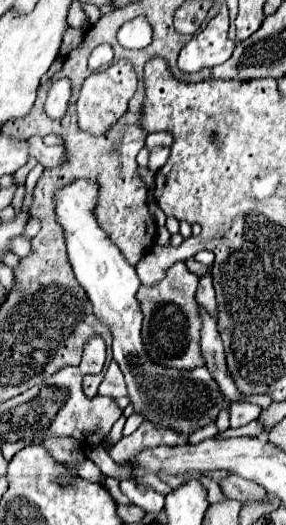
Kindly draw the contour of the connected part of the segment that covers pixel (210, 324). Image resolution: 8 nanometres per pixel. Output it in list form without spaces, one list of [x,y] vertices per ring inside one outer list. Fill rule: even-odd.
[[[200,309],[200,315],[202,315],[202,331],[200,331],[202,333],[202,355],[206,359],[206,367],[216,379],[216,383],[220,385],[220,391],[226,397],[232,397],[236,403],[240,403],[244,395],[236,389],[236,383],[232,381],[232,375],[228,373],[224,347],[222,347],[222,339],[220,339],[216,321],[202,309]]]

